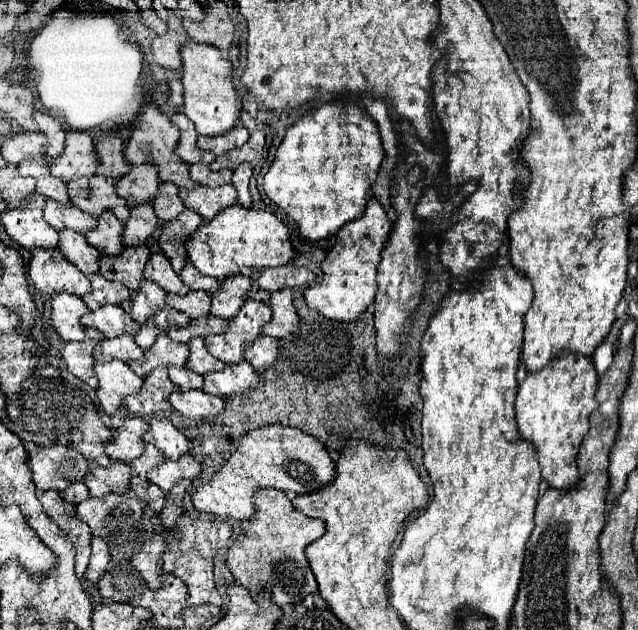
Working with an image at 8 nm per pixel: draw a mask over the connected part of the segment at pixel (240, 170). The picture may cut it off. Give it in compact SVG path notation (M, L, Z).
M243 163L233 171L233 187L239 191L239 203L243 207L251 207L251 193L249 193L249 179L251 179L253 171L251 165Z

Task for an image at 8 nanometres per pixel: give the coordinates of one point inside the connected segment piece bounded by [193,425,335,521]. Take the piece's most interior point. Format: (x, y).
(274, 457)

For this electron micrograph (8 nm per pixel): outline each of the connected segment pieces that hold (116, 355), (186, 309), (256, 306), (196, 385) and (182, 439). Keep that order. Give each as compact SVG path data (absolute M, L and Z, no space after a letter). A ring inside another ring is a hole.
M117 337L117 339L103 339L95 351L93 351L95 361L113 361L113 359L121 359L125 363L129 361L139 361L143 359L143 349L139 349L139 345L135 345L133 337Z
M191 291L183 297L179 295L167 295L167 305L185 313L187 317L191 319L201 319L201 317L207 317L211 311L211 297L209 293L205 291Z
M247 299L241 311L229 321L227 333L205 337L207 351L223 363L239 363L245 359L245 349L255 343L267 321L271 321L269 305Z
M169 367L169 379L181 389L181 391L191 391L191 389L201 389L203 387L203 377L199 373L193 373L189 369L177 369Z
M167 417L151 419L147 441L159 447L169 459L179 459L191 453L191 441L179 429L175 429Z

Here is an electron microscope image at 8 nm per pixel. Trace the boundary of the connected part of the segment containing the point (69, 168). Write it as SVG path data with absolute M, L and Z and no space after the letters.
M69 131L65 141L65 151L53 159L51 175L67 181L79 177L91 177L97 173L99 157L95 157L95 147L89 133Z

